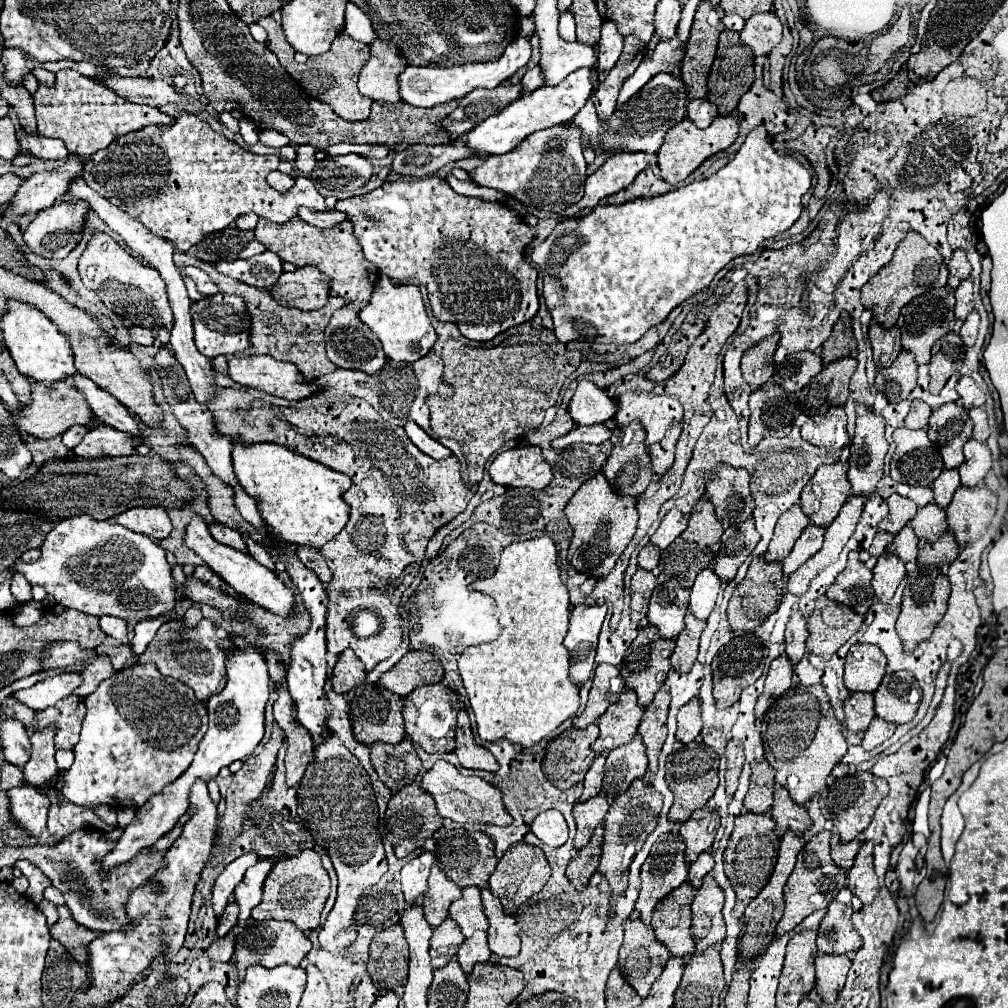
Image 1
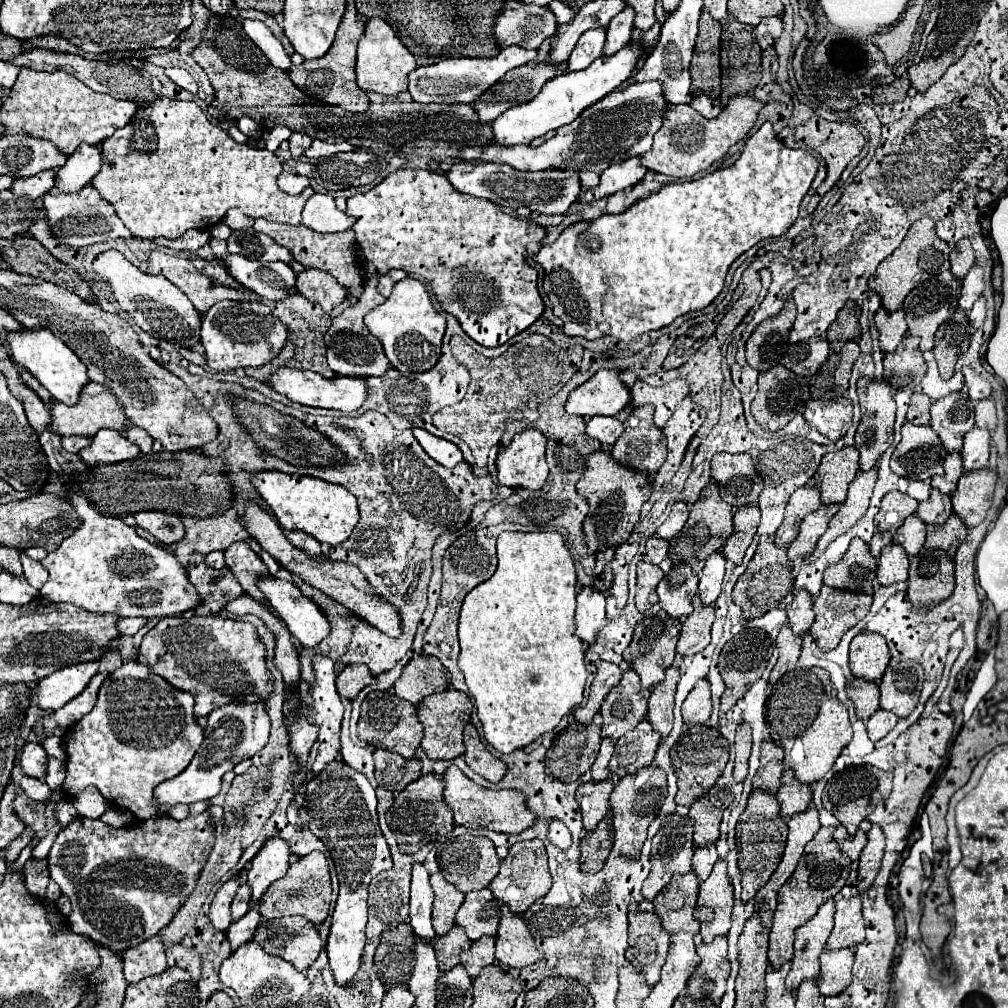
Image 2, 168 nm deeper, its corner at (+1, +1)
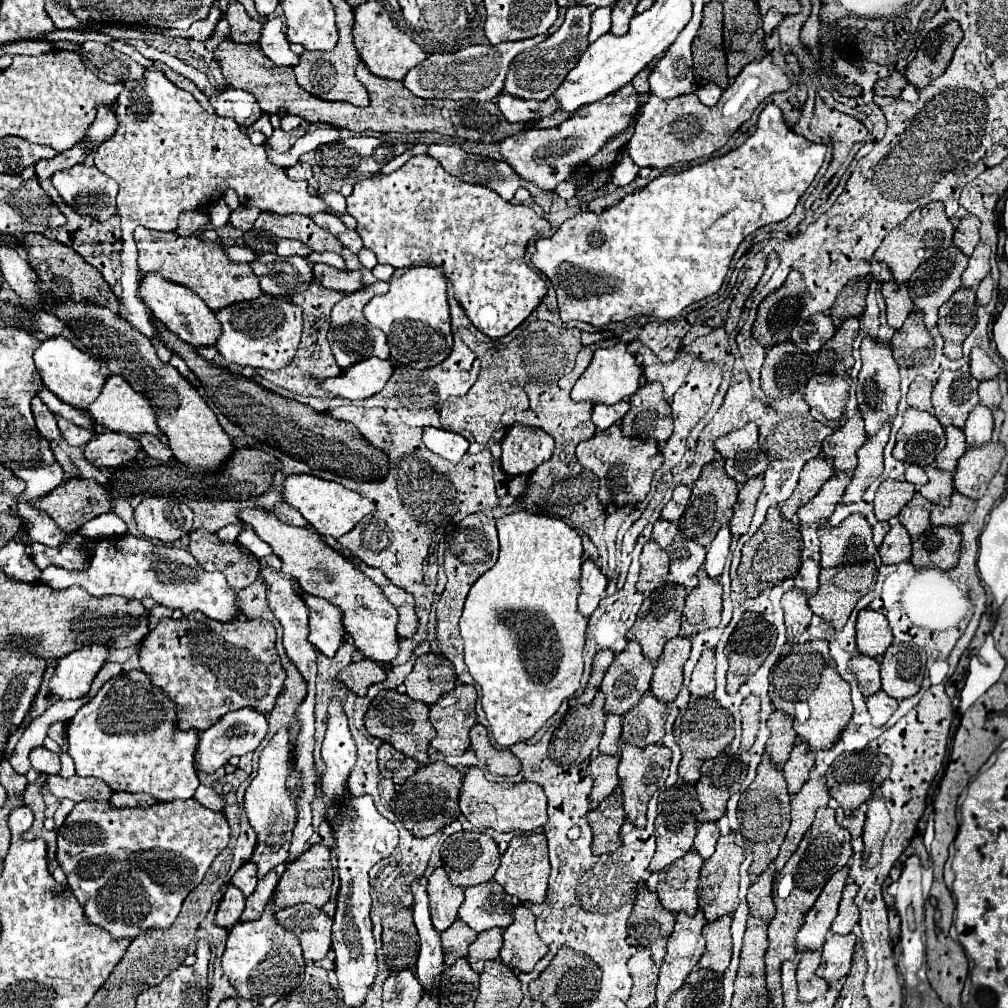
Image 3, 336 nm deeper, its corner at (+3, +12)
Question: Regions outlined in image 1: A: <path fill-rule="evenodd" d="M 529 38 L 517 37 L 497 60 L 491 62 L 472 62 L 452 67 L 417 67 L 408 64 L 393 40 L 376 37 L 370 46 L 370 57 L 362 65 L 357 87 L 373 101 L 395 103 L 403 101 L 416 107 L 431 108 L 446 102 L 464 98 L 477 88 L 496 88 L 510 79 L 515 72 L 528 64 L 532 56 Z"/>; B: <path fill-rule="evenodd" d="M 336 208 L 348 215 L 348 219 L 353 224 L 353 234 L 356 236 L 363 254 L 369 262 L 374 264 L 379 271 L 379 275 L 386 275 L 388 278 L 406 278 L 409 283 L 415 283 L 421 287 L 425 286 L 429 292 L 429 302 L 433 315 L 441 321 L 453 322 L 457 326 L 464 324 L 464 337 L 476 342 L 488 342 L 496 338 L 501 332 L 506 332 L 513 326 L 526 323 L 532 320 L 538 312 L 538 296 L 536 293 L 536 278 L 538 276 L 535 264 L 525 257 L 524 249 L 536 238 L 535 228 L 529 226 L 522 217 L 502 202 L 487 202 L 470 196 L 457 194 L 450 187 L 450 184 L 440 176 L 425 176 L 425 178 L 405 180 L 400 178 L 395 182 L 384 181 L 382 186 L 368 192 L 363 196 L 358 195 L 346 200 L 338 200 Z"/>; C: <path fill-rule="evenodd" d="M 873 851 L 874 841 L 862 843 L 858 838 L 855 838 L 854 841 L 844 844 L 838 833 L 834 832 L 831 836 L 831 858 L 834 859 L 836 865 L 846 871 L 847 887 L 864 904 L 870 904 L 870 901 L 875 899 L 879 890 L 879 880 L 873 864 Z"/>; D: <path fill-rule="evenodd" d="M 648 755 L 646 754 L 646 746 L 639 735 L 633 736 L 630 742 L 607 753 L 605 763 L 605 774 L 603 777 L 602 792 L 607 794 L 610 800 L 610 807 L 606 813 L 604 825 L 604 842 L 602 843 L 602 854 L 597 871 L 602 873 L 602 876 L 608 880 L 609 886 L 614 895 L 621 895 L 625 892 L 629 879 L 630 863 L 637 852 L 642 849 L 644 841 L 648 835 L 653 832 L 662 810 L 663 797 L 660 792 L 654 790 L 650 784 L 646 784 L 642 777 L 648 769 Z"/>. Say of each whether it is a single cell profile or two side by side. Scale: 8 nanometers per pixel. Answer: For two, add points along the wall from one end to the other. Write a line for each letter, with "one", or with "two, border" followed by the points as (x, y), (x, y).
A: two, border (408, 64), (397, 78), (398, 92), (401, 100)
B: one
C: two, border (863, 843), (855, 854), (853, 863), (846, 871)
D: two, border (641, 778), (637, 777), (624, 791), (618, 792), (610, 798)

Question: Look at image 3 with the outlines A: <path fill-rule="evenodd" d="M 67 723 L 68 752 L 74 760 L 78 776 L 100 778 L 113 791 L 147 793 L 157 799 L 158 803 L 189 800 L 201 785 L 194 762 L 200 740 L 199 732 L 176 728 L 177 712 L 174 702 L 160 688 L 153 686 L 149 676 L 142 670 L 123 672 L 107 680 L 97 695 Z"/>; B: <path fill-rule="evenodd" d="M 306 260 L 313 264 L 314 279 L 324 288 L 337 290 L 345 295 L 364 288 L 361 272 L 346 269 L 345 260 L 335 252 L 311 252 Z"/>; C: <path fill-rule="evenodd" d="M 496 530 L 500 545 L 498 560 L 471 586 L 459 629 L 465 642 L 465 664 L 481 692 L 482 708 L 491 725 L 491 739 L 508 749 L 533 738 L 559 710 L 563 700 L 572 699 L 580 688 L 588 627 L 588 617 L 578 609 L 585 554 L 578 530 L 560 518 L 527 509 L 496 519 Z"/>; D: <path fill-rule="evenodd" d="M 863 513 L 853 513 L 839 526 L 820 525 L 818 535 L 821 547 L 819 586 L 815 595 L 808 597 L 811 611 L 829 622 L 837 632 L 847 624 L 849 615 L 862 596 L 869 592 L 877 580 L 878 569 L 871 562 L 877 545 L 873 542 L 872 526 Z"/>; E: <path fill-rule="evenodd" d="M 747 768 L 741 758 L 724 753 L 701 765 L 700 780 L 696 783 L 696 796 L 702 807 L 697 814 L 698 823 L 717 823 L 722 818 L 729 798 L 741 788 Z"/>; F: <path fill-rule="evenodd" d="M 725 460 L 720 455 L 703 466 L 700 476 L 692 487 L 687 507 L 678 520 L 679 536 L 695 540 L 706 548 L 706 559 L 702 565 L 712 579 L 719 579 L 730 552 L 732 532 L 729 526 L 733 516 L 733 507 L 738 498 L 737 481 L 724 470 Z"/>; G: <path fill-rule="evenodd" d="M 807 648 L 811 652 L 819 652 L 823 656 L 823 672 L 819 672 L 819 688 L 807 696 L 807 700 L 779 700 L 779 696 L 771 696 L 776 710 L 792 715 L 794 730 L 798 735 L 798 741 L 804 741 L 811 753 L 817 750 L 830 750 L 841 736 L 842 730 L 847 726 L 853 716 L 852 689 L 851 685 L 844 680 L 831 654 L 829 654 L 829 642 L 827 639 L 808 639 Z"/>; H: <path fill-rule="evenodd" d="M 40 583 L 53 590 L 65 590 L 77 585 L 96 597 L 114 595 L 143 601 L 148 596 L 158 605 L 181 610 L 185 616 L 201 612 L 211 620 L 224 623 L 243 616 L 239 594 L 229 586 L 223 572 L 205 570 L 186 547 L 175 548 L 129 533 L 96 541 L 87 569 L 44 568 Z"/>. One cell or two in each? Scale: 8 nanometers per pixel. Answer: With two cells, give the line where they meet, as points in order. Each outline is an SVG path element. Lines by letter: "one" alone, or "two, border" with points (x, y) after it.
A: one
B: two, border (313, 265), (317, 262), (324, 262), (345, 269)
C: one
D: two, border (870, 562), (844, 563), (822, 568)
E: one
F: two, border (727, 523), (725, 522), (718, 529), (707, 549)
G: one
H: one

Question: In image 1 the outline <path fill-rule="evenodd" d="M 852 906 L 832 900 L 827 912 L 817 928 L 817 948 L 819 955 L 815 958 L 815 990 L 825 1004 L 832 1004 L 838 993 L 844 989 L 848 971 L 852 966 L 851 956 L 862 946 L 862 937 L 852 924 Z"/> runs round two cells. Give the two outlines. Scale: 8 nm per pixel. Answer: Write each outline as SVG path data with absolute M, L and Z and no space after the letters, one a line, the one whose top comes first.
M832 900L817 928L817 948L821 954L852 955L862 946L862 937L852 924L852 906Z
M821 954L815 958L815 990L825 1004L832 1004L844 989L852 966L850 955Z

